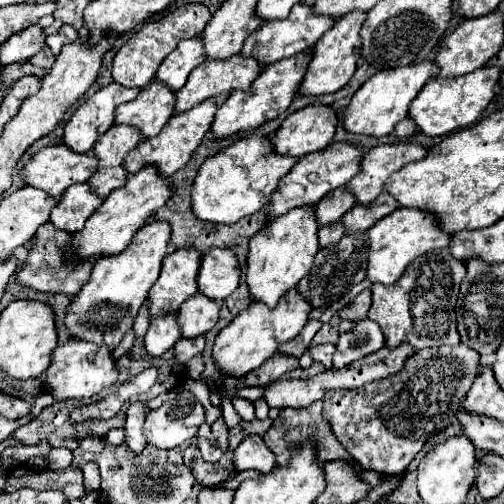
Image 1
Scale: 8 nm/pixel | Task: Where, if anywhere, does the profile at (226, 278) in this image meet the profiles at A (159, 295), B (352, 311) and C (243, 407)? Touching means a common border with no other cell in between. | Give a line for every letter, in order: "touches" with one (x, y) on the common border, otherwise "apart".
A: touches (198, 273)
B: apart
C: apart

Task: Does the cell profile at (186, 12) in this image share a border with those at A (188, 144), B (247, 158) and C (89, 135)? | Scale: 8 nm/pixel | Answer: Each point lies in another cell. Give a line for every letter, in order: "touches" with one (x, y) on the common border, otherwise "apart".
A: apart
B: apart
C: touches (125, 86)

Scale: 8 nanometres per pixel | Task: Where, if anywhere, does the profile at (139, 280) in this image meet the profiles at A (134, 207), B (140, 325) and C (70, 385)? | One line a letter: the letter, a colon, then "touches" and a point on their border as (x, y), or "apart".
A: touches (129, 242)
B: touches (137, 313)
C: touches (94, 342)

